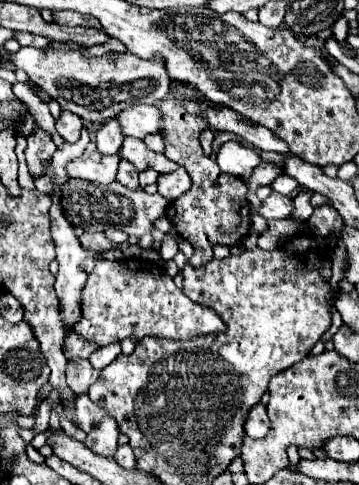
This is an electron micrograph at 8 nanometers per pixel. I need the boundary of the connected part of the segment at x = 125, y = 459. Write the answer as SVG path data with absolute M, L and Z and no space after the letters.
M118 445L118 451L116 451L114 457L126 469L134 469L136 467L136 457L134 457L134 451L132 451L130 445Z

